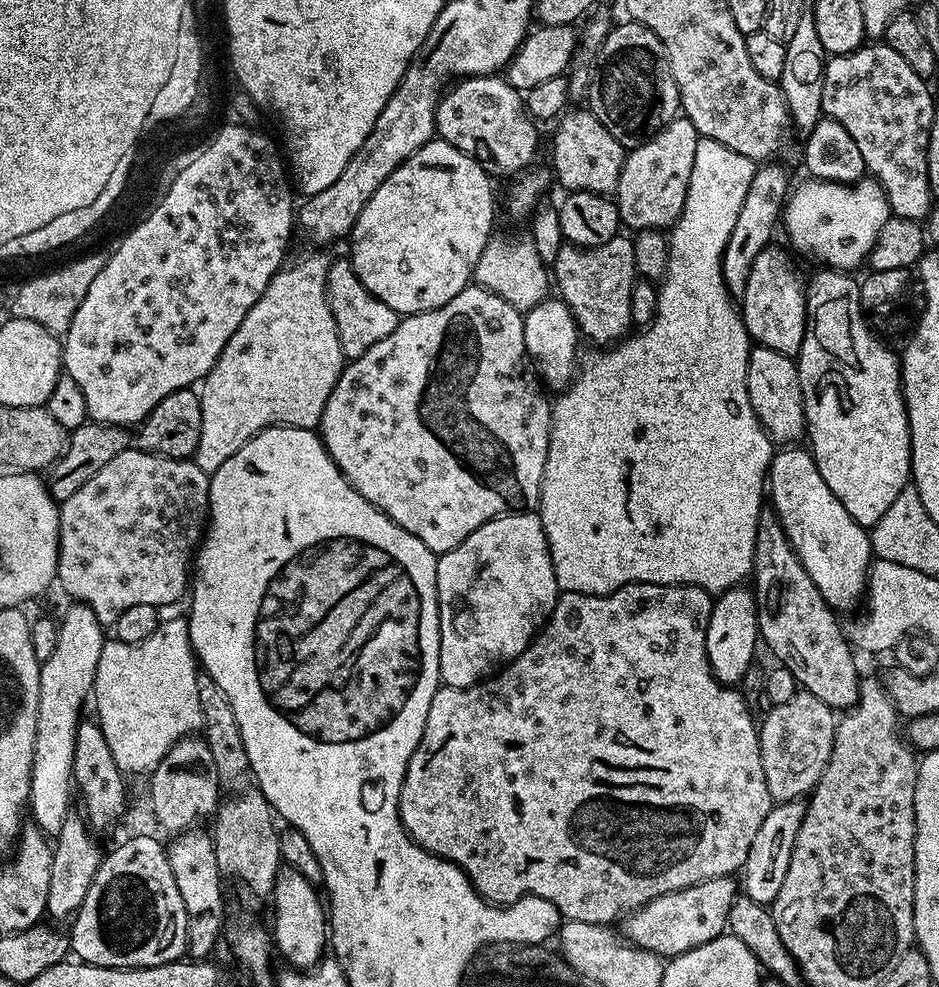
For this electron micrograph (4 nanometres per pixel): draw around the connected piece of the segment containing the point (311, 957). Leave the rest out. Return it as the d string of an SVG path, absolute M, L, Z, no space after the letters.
M284 866L276 876L270 893L272 912L276 917L270 923L270 932L274 937L274 948L289 960L296 970L313 968L319 964L326 952L330 940L330 928L326 923L326 908L322 898L315 893L315 885L309 883L298 870Z

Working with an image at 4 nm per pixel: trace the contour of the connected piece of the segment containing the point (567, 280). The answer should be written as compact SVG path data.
M618 234L602 246L580 248L564 243L558 258L550 265L550 276L559 299L570 310L576 326L585 341L593 340L596 346L612 346L625 339L633 327L630 314L630 294L638 275L635 268L633 237Z

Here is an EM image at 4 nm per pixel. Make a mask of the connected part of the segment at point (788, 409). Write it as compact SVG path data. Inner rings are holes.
M761 346L753 347L746 370L746 390L750 394L750 406L761 428L777 445L792 446L806 436L804 399L800 385L800 369L793 357Z

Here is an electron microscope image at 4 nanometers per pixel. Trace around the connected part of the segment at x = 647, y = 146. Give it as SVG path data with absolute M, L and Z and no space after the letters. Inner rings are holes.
M680 114L662 131L648 137L625 155L622 174L614 193L620 222L625 229L671 229L684 209L690 170L694 170L694 154L700 139L688 117Z

